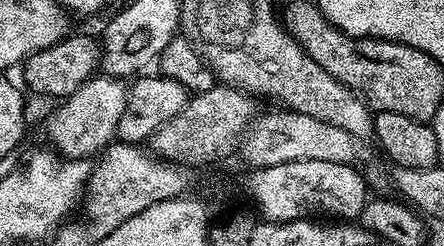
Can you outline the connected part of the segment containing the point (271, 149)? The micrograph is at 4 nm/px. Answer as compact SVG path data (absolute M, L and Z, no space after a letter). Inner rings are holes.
M282 108L278 112L261 113L242 139L242 154L244 150L244 158L251 163L251 167L290 164L298 160L330 160L330 164L351 166L360 164L363 160L365 139L312 116L298 114L294 110Z

